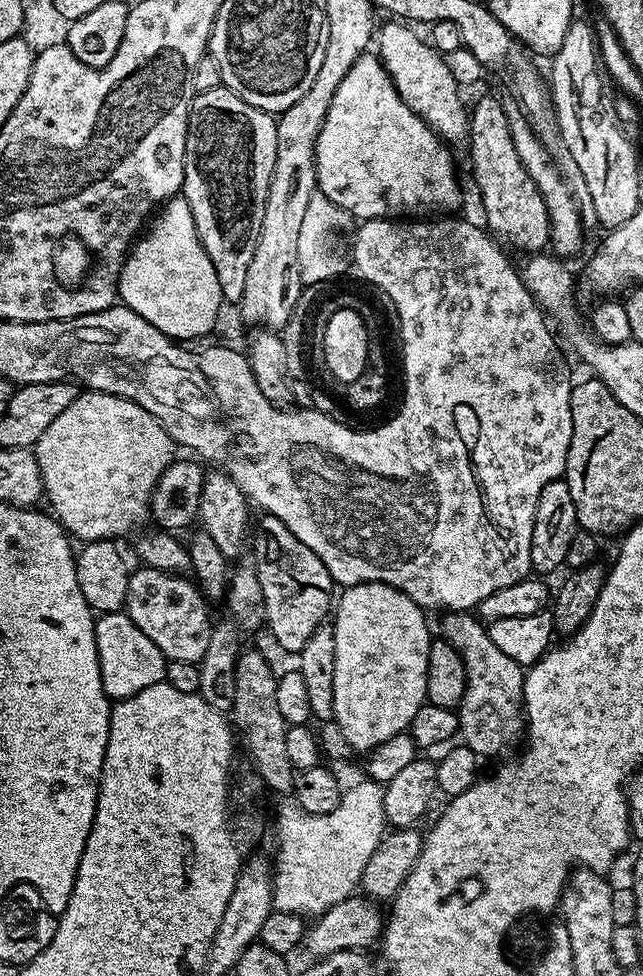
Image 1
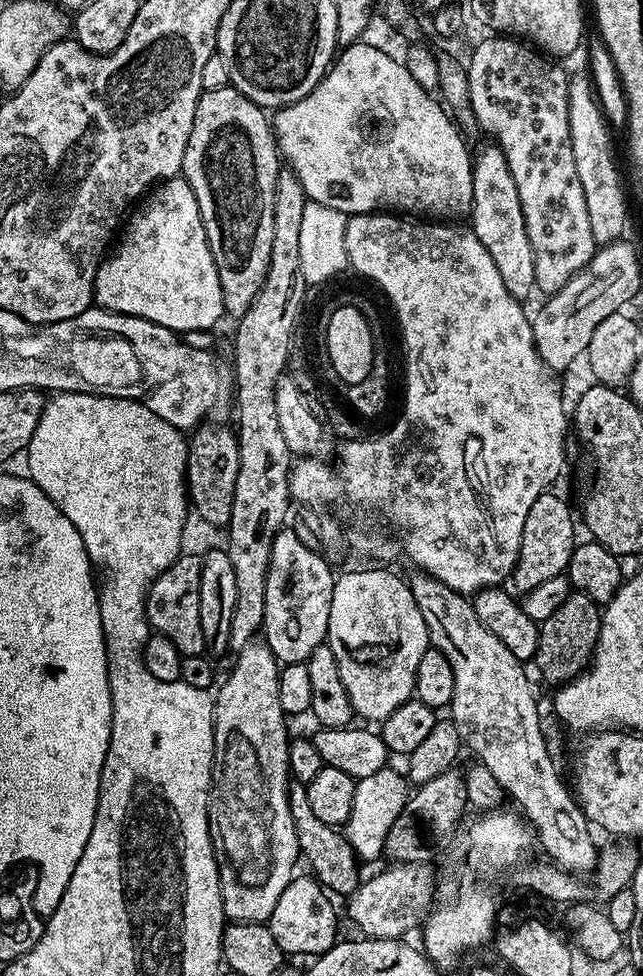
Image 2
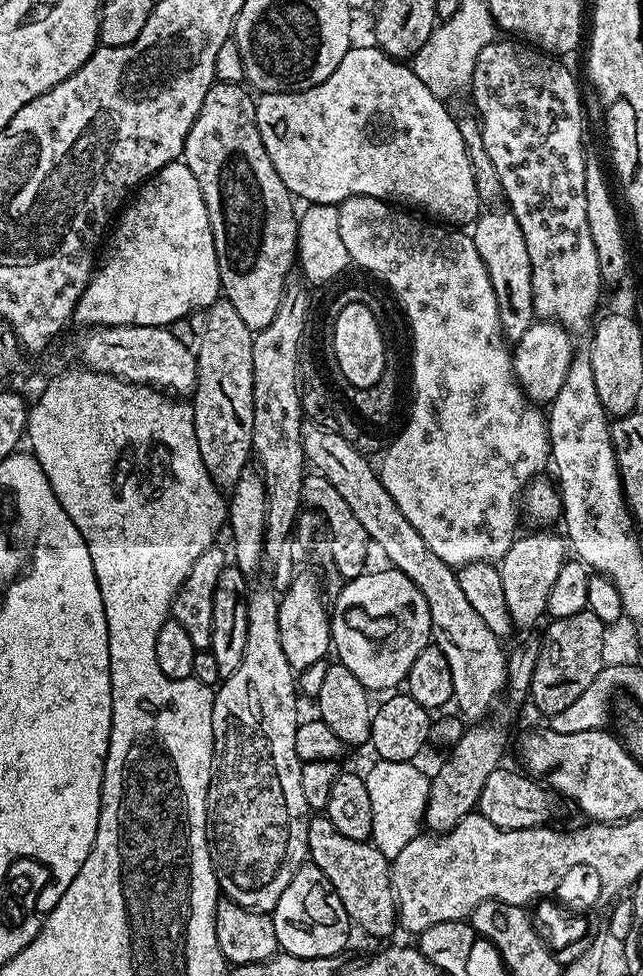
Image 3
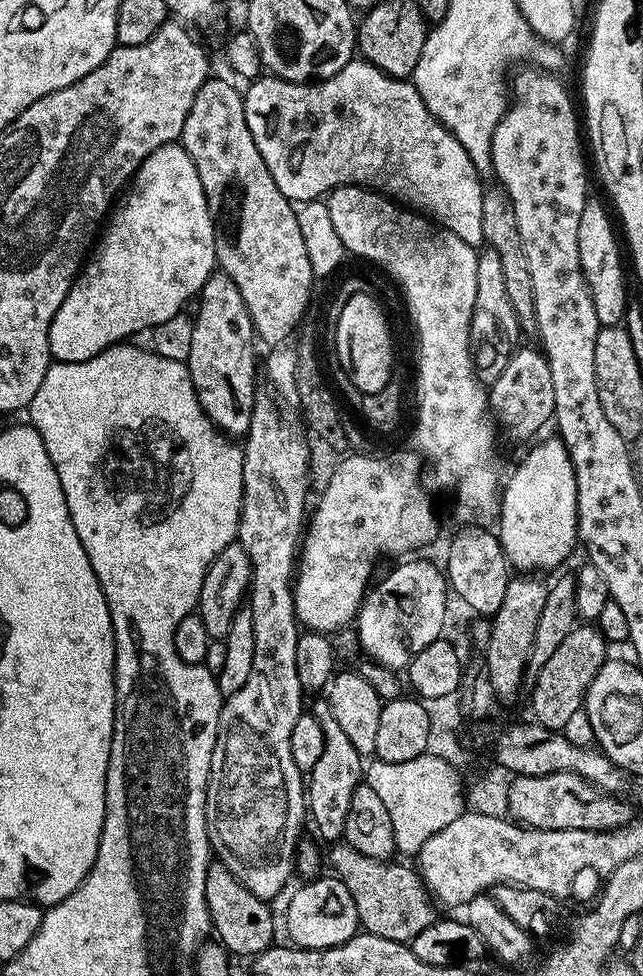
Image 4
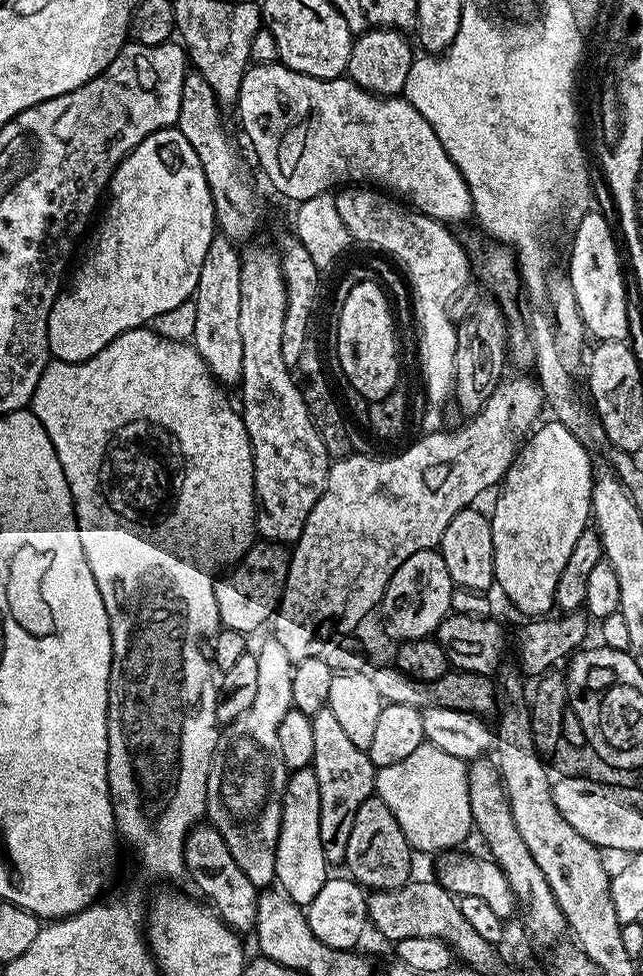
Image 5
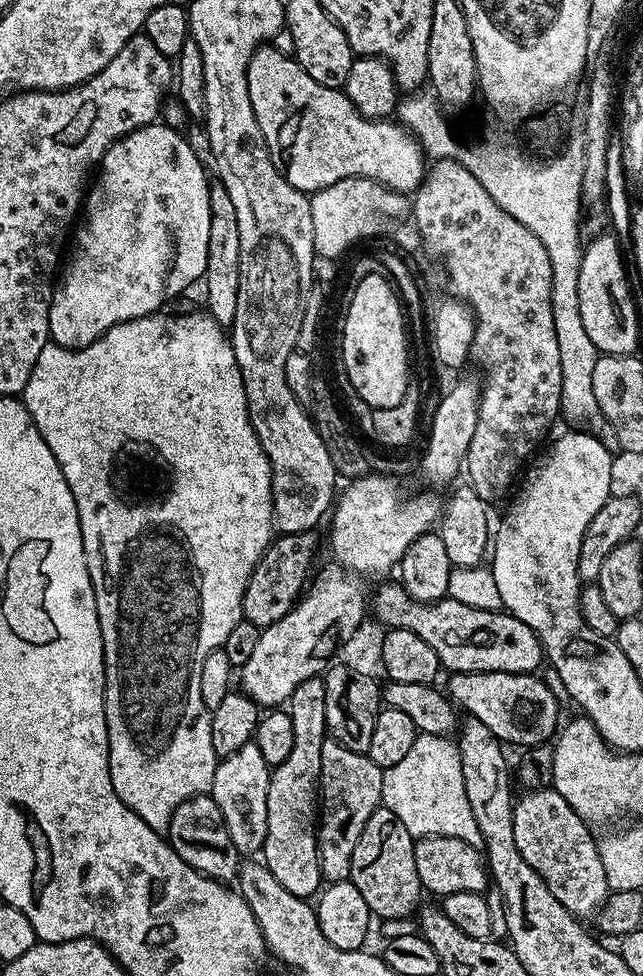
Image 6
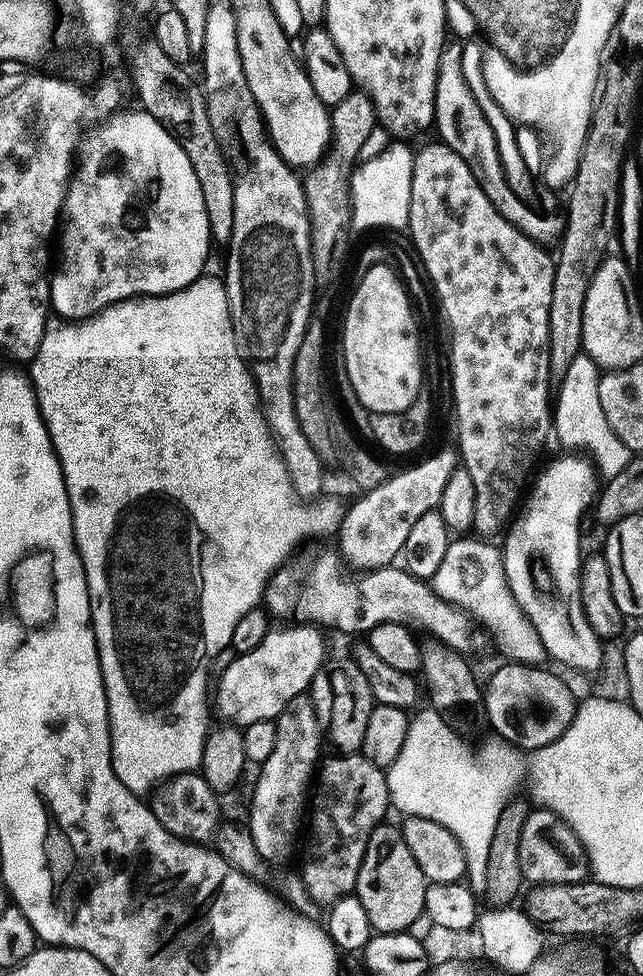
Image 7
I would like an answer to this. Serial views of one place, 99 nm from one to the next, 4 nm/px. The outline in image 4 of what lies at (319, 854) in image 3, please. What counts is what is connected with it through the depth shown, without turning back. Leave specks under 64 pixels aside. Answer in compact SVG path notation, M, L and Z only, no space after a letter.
M343 842L331 845L332 853L327 853L326 860L332 863L331 871L350 890L350 898L354 898L356 913L360 919L359 927L370 934L378 934L378 938L390 938L401 942L410 942L416 935L422 933L426 927L436 922L438 913L437 905L430 899L430 893L424 887L423 881L404 864L392 864L388 860L375 860L366 858L366 854L358 854L356 850Z

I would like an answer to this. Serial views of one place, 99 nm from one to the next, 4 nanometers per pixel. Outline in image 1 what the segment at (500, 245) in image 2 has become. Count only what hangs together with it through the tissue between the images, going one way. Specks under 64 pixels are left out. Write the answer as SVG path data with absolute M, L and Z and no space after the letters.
M484 96L476 105L471 105L466 149L468 148L469 154L472 155L472 176L476 179L477 190L480 191L480 204L484 207L483 223L487 231L493 237L505 236L506 239L513 240L524 254L540 254L550 244L548 207L546 202L542 202L542 194L538 194L538 186L534 186L534 178L526 174L526 166L522 166L522 158L518 158L518 150L514 150L514 138L510 134L508 114L509 109L503 108L496 96Z

